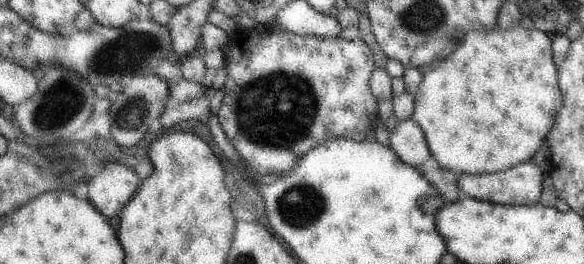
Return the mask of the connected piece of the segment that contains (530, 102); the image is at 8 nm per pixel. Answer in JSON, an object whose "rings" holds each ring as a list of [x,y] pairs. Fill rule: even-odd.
{"rings":[[[522,23],[517,28],[509,30],[501,30],[496,27],[491,31],[491,34],[485,34],[483,31],[469,32],[467,38],[460,44],[461,46],[449,58],[424,71],[423,80],[418,91],[414,94],[412,119],[423,129],[430,156],[443,170],[453,171],[454,173],[459,170],[459,172],[470,175],[496,173],[531,161],[539,151],[543,150],[547,135],[553,128],[562,105],[562,94],[558,85],[558,68],[552,59],[552,34],[548,35],[533,27],[529,29],[525,23]]]}

